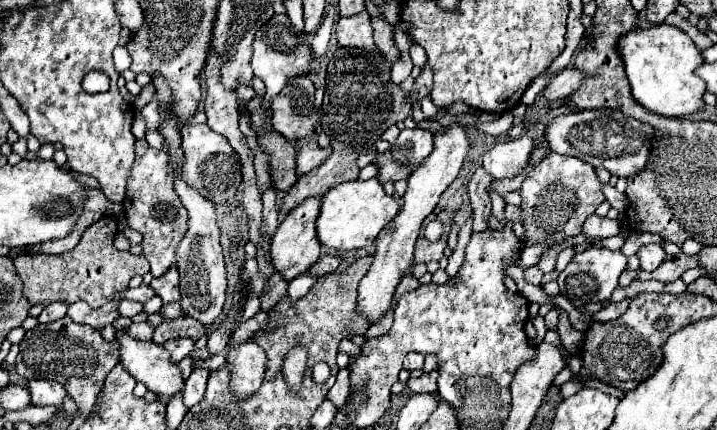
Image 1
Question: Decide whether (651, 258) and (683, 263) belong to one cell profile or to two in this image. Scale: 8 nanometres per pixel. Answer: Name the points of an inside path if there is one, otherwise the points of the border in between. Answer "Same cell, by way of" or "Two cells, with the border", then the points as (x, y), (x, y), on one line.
Two cells, with the border (640, 270), (656, 270), (657, 268), (659, 268), (659, 266), (661, 266), (662, 261), (665, 261), (666, 256)

